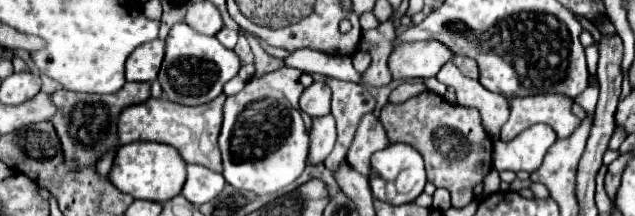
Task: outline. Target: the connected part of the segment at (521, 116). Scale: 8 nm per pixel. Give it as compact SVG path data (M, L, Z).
M564 95L514 97L510 99L510 119L502 125L500 139L512 141L520 131L536 123L550 125L558 139L566 139L580 123L578 117L570 111L572 103L574 101Z

